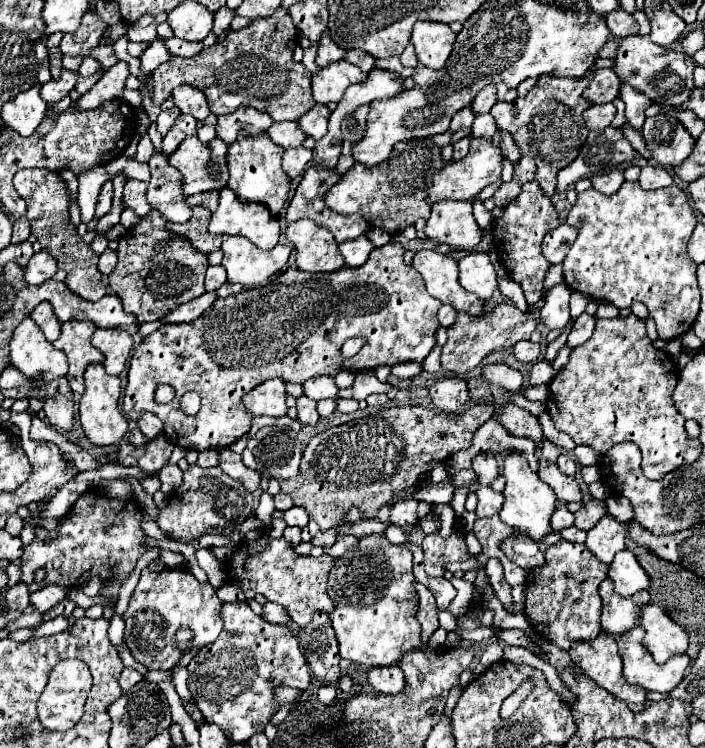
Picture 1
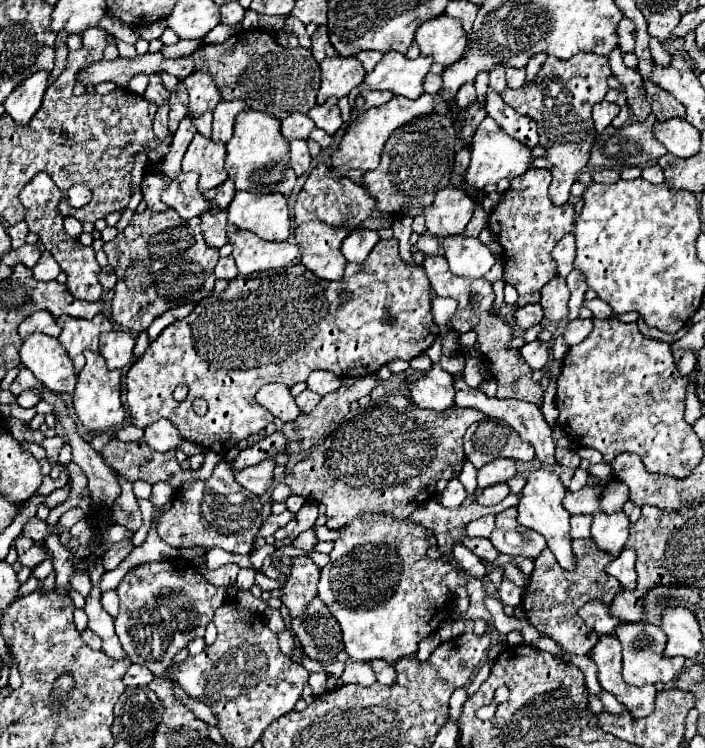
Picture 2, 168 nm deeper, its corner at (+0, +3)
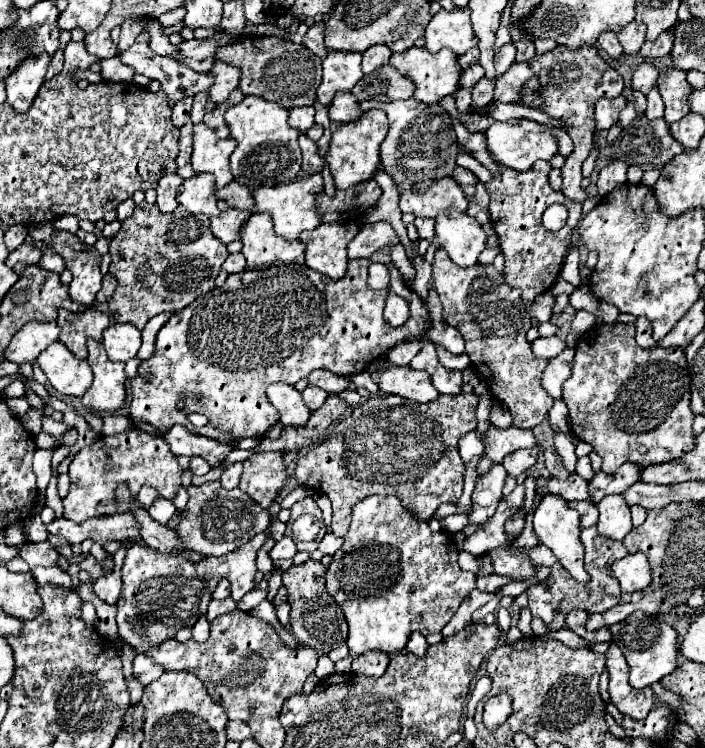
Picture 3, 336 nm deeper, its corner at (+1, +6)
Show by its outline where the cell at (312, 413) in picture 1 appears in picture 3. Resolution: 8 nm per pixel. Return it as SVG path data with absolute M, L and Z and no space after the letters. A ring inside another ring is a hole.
M308 386L308 388L302 392L304 404L306 404L310 410L316 410L316 408L320 408L320 406L324 404L326 396L328 396L328 394L326 394L324 390L320 390L318 386Z

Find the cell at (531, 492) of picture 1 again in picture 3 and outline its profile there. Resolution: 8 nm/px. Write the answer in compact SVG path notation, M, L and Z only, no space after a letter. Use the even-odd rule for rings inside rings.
M546 494L540 504L534 510L534 532L540 538L544 546L552 550L552 554L558 558L558 562L570 572L570 576L576 582L586 582L590 580L588 572L584 570L584 546L580 542L580 514L568 506L568 502L560 494Z

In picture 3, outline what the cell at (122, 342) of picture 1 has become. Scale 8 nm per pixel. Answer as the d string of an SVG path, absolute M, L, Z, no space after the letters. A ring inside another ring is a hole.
M114 324L104 330L102 344L112 362L126 362L136 356L140 348L140 330L132 328L132 324Z

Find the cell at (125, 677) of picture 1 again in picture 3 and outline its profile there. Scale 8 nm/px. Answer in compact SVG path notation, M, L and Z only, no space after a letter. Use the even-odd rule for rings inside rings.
M136 654L132 670L134 670L134 678L136 678L142 686L148 686L152 680L160 678L160 674L164 672L162 666L158 666L150 656L142 656L142 654Z

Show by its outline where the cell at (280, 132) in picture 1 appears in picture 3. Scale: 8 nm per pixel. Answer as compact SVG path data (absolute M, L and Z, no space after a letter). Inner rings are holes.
M304 106L304 108L294 108L290 110L288 124L300 132L306 132L308 128L314 126L314 106Z

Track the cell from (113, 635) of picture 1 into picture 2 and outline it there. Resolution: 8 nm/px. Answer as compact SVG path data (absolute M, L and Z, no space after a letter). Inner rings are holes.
M105 591L105 593L103 593L103 597L101 597L101 603L103 603L103 609L105 609L111 617L115 617L115 615L117 615L119 597L117 597L117 593L115 593L115 591Z

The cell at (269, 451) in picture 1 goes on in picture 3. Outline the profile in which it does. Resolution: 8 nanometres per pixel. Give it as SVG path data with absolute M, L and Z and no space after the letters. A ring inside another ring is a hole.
M234 462L234 464L230 464L230 466L224 470L222 478L220 478L222 486L228 488L228 490L236 488L238 482L240 482L240 474L242 474L242 462Z

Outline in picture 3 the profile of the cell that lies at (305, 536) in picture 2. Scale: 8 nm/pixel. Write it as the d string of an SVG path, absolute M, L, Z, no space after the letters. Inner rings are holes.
M284 536L284 538L278 540L278 542L274 544L274 548L270 550L270 558L272 558L272 560L280 560L280 558L294 558L296 552L298 552L298 550L296 550L296 542L294 542L292 538Z

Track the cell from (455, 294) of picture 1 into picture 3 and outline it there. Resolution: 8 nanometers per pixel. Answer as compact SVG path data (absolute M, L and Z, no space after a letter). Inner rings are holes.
M438 248L434 254L434 262L432 262L432 280L434 280L434 288L440 296L440 302L444 306L444 322L454 326L466 340L466 354L472 360L472 368L478 372L478 376L486 382L486 386L490 388L490 392L508 406L514 426L516 428L534 428L538 426L544 416L548 414L550 406L552 406L552 398L548 396L548 392L542 388L540 384L540 376L544 370L544 364L548 364L548 360L536 360L530 344L526 342L526 332L532 326L532 316L528 312L528 306L522 302L520 292L510 288L504 282L504 276L500 276L494 266L482 266L482 264L474 264L472 268L460 268L456 266L448 254L444 252L444 248Z

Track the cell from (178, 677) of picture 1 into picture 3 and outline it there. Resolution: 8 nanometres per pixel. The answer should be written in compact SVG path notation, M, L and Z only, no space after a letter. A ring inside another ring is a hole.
M202 616L202 620L198 620L192 628L192 640L194 642L204 642L208 638L208 632L210 632L210 624L208 624L206 616Z

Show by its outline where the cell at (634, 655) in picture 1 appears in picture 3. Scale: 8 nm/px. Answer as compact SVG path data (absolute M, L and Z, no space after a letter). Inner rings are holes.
M634 614L618 624L612 624L610 632L612 632L612 642L618 644L618 648L624 652L624 658L630 666L632 688L650 686L662 680L666 674L670 674L678 666L678 660L676 660L678 658L678 634L666 622Z

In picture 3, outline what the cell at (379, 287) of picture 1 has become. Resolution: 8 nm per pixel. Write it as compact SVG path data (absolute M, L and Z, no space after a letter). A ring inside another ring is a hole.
M390 246L380 248L380 252L374 252L370 260L380 260L388 268L388 288L372 290L368 286L368 260L350 260L346 276L340 280L332 280L324 274L318 274L306 264L268 266L260 270L244 270L238 274L230 274L222 288L214 288L208 294L196 298L188 308L176 312L160 328L156 336L154 354L148 360L142 360L142 364L138 366L138 376L130 384L130 418L134 426L142 432L160 436L172 424L182 424L190 432L226 444L246 436L262 438L268 432L268 428L278 422L278 411L266 396L266 386L270 386L272 382L296 384L316 368L324 368L342 376L354 376L358 372L368 370L370 364L386 356L388 350L396 344L422 338L432 326L430 312L424 300L404 282L400 270L390 260ZM390 292L402 296L410 306L410 318L398 328L390 328L382 318L382 306ZM182 392L186 394L186 406L178 410L176 400ZM192 412L208 416L208 424L204 428L192 426L188 420L188 414Z

